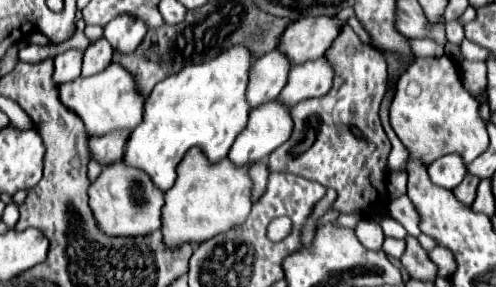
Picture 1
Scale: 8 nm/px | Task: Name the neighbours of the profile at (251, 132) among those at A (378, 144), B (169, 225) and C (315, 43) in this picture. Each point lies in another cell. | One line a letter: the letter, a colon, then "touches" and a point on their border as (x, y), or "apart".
A: touches (290, 135)
B: touches (236, 162)
C: apart

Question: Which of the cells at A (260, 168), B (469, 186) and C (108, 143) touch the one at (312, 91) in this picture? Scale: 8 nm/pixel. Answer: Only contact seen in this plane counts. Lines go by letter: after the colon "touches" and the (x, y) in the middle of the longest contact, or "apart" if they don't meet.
A: apart
B: apart
C: apart

